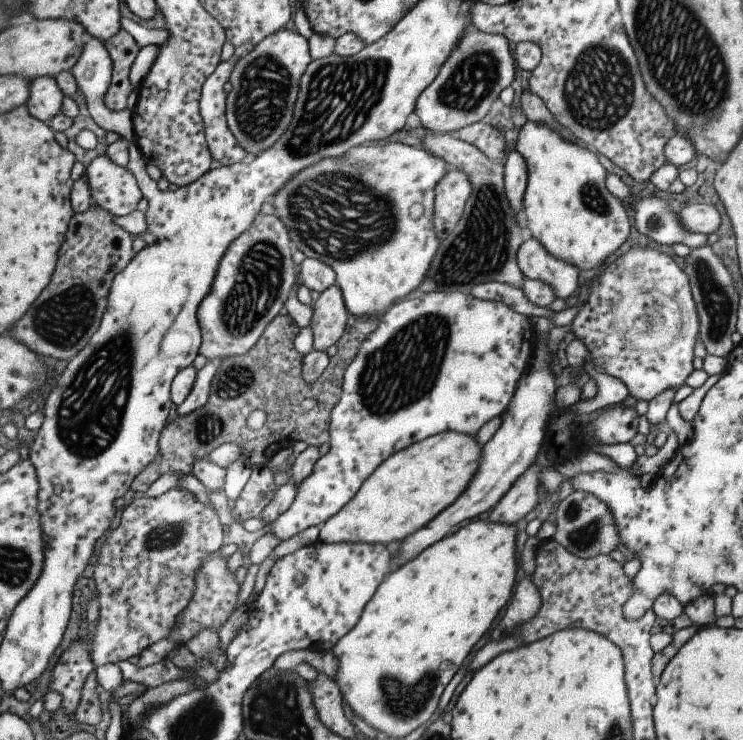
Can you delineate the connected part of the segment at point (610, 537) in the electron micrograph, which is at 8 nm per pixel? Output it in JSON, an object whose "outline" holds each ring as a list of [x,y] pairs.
{"outline":[[[573,491],[559,502],[553,523],[555,534],[552,540],[581,559],[593,558],[597,554],[609,555],[611,550],[616,550],[619,543],[613,518],[609,516],[609,508],[605,508],[605,504],[599,502],[595,496],[583,492]]]}

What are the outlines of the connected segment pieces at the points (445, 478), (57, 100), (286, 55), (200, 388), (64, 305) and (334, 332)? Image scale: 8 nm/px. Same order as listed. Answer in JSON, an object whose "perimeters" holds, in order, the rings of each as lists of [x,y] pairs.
{"perimeters":[[[[439,432],[389,456],[370,473],[351,500],[319,526],[321,544],[381,544],[401,542],[425,527],[459,494],[475,474],[483,445],[475,436]]],[[[46,75],[36,77],[29,82],[29,98],[25,102],[25,108],[30,116],[47,124],[59,114],[63,96],[54,77]]],[[[285,29],[265,36],[251,52],[235,62],[228,80],[233,88],[225,96],[225,119],[233,139],[247,157],[257,156],[283,134],[291,120],[299,76],[309,62],[308,40]]],[[[212,359],[196,372],[191,391],[187,394],[185,400],[177,405],[177,416],[185,416],[185,414],[189,414],[189,412],[193,412],[193,410],[205,405],[213,376],[215,376],[219,364],[221,364],[221,359]]],[[[93,204],[89,205],[85,212],[75,212],[65,232],[63,244],[57,250],[55,272],[47,288],[43,288],[37,300],[29,304],[31,308],[27,308],[25,316],[21,316],[21,320],[17,320],[17,324],[9,328],[11,332],[9,336],[13,340],[21,340],[25,348],[29,348],[31,352],[37,352],[39,356],[51,356],[51,358],[68,361],[87,345],[99,327],[107,307],[107,296],[113,278],[123,271],[132,256],[132,241],[129,234],[111,220],[111,214],[107,210]]],[[[335,285],[329,286],[313,302],[311,324],[312,349],[325,351],[329,346],[336,346],[341,334],[345,332],[345,322],[349,314],[345,310],[341,292]]]]}

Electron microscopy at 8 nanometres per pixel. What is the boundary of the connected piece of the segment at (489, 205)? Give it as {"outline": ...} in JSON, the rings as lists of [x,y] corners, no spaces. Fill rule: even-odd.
{"outline":[[[425,131],[421,147],[433,156],[441,156],[448,166],[463,172],[471,184],[471,192],[459,221],[451,234],[439,244],[443,250],[431,260],[424,280],[419,284],[421,293],[441,290],[443,293],[457,291],[469,294],[475,285],[489,281],[520,287],[524,277],[517,267],[516,254],[527,234],[505,197],[502,180],[504,164],[491,162],[475,146],[462,142],[454,133],[431,134],[431,131]],[[451,266],[461,274],[451,274]]]}

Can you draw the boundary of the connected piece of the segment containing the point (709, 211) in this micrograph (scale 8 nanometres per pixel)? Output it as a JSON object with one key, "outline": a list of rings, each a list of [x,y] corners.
{"outline":[[[708,204],[686,205],[677,212],[677,216],[685,230],[705,235],[715,232],[721,220],[718,210]]]}

